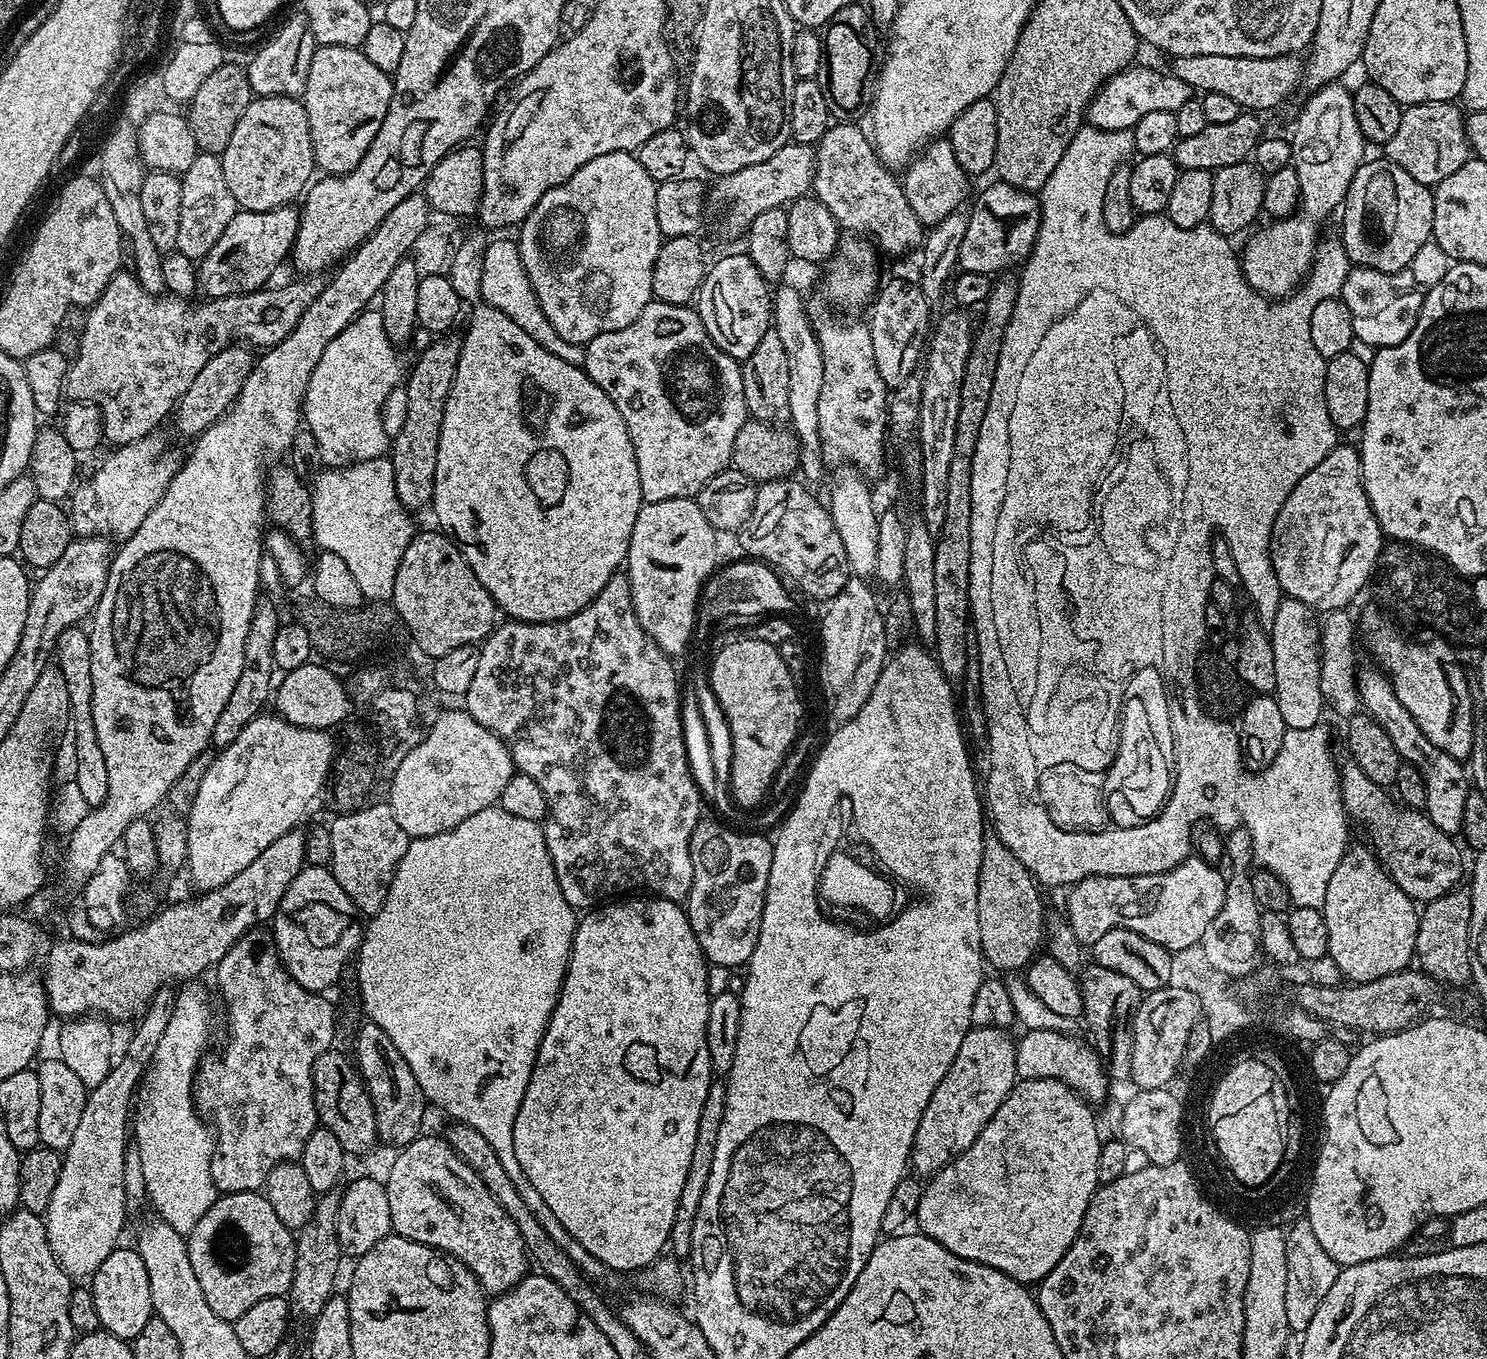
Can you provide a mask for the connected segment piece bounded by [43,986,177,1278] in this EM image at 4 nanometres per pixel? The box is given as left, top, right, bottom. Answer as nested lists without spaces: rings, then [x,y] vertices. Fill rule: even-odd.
[[[172,986],[160,988],[154,998],[147,1004],[139,1017],[140,1025],[132,1032],[128,1040],[128,1053],[117,1059],[108,1069],[108,1077],[98,1082],[89,1091],[86,1106],[82,1110],[82,1118],[74,1129],[74,1142],[62,1154],[62,1170],[58,1174],[58,1186],[54,1186],[54,1194],[50,1197],[50,1206],[43,1213],[46,1226],[46,1238],[50,1242],[50,1250],[54,1250],[54,1258],[68,1275],[73,1278],[90,1278],[110,1258],[110,1254],[121,1243],[120,1235],[124,1232],[124,1215],[130,1212],[127,1204],[125,1183],[123,1182],[123,1162],[126,1145],[130,1140],[130,1109],[134,1104],[134,1093],[148,1071],[148,1064],[154,1056],[154,1050],[166,1031],[166,1025],[174,1015],[177,989]]]

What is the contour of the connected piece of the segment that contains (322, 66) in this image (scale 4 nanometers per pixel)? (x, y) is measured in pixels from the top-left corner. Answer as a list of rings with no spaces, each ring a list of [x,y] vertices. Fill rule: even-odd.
[[[319,45],[310,58],[310,75],[306,77],[306,90],[302,97],[302,103],[306,110],[306,118],[310,122],[310,138],[314,146],[314,158],[316,167],[321,173],[330,176],[344,176],[350,170],[362,162],[362,154],[374,142],[378,130],[382,126],[382,118],[390,110],[390,98],[394,80],[389,73],[378,70],[370,58],[358,48],[347,48],[346,46]]]

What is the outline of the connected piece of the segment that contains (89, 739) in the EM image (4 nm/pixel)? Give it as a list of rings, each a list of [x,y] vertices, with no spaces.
[[[81,627],[67,628],[60,636],[55,651],[56,665],[61,670],[68,690],[69,715],[74,742],[74,774],[72,781],[78,784],[80,793],[90,808],[101,805],[109,793],[106,760],[98,745],[97,730],[94,729],[93,683],[90,673],[90,644],[88,632]]]

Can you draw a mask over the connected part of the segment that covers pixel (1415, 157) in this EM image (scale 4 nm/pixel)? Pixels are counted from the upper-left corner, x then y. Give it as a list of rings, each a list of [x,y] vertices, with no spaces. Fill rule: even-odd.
[[[1450,100],[1407,105],[1394,138],[1383,145],[1383,155],[1390,162],[1402,166],[1414,182],[1438,185],[1442,178],[1450,178],[1450,174],[1454,174],[1454,170],[1461,168],[1470,158],[1465,119],[1461,105]]]

